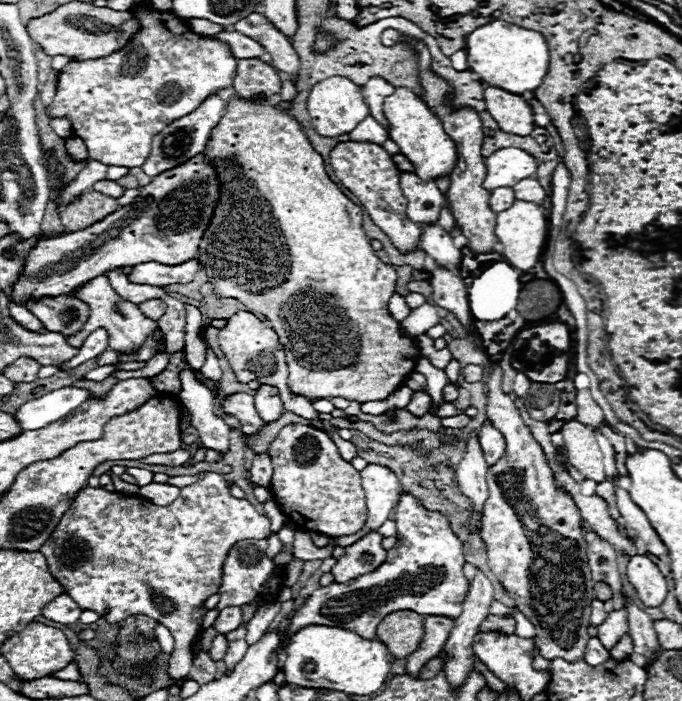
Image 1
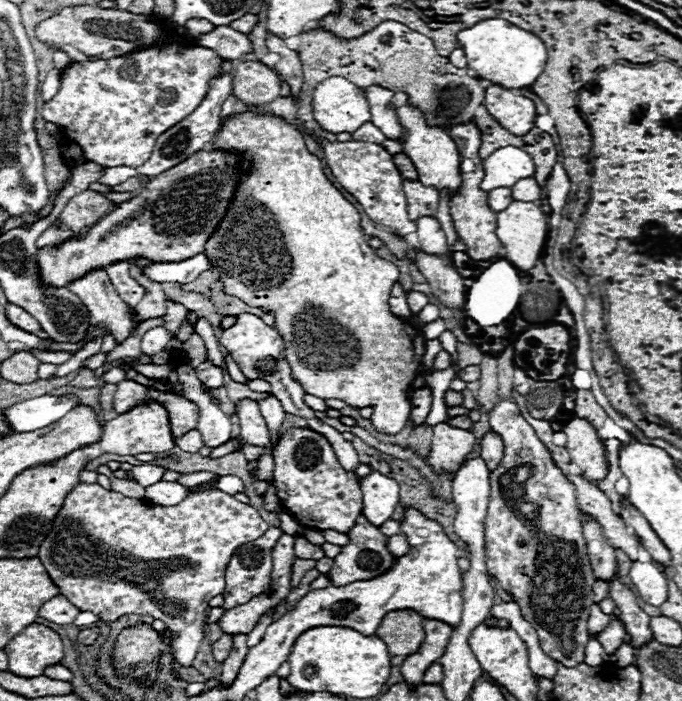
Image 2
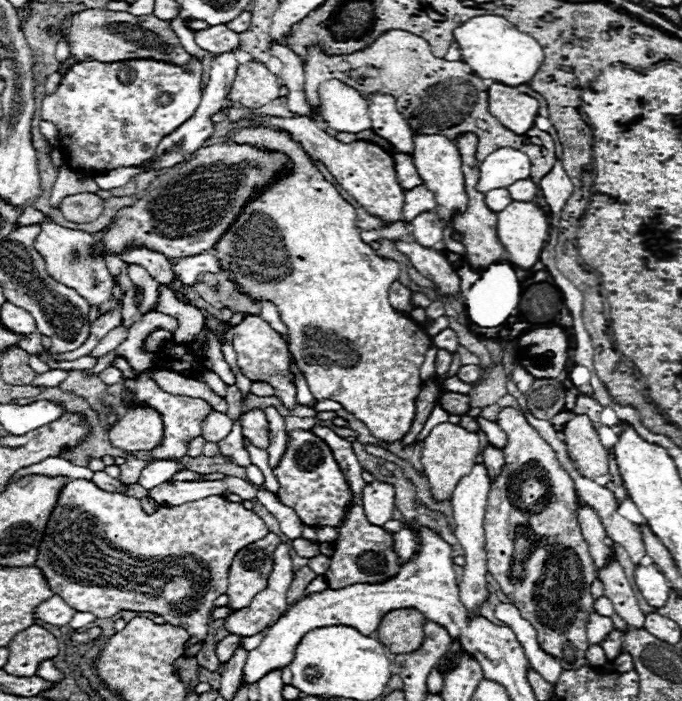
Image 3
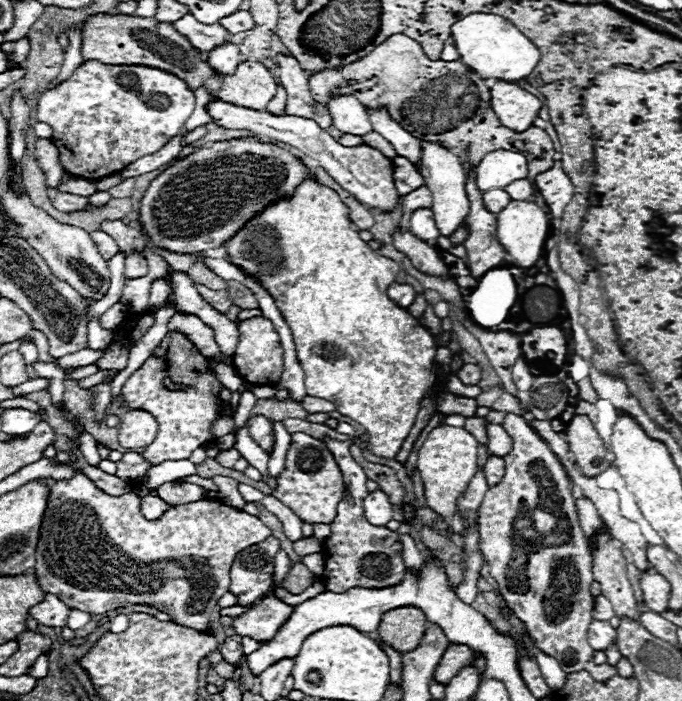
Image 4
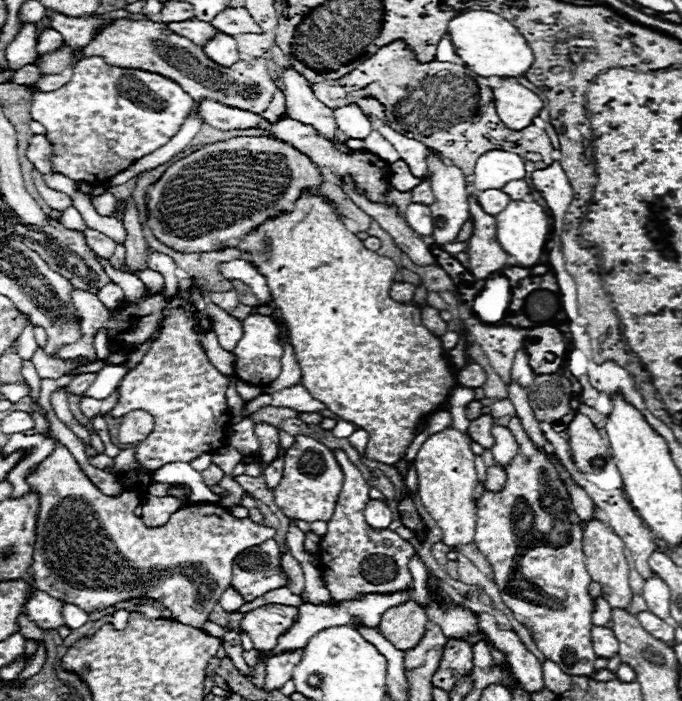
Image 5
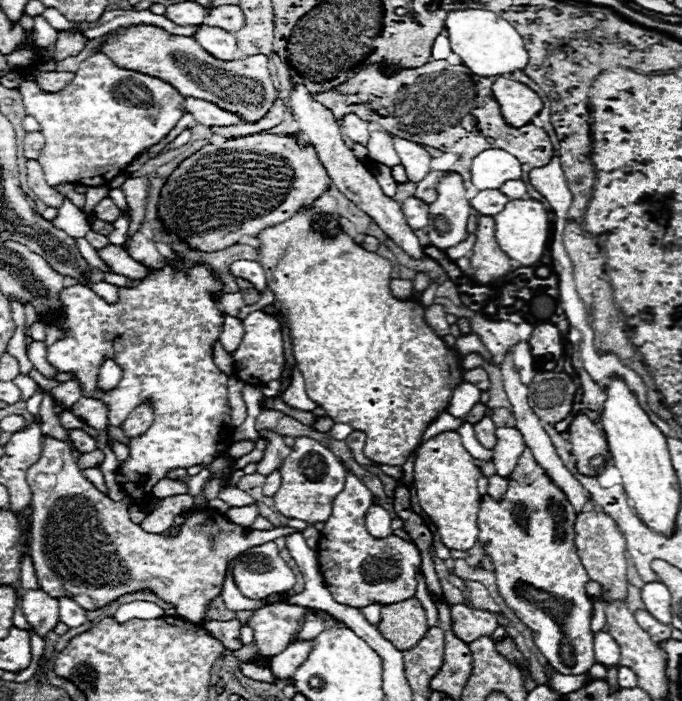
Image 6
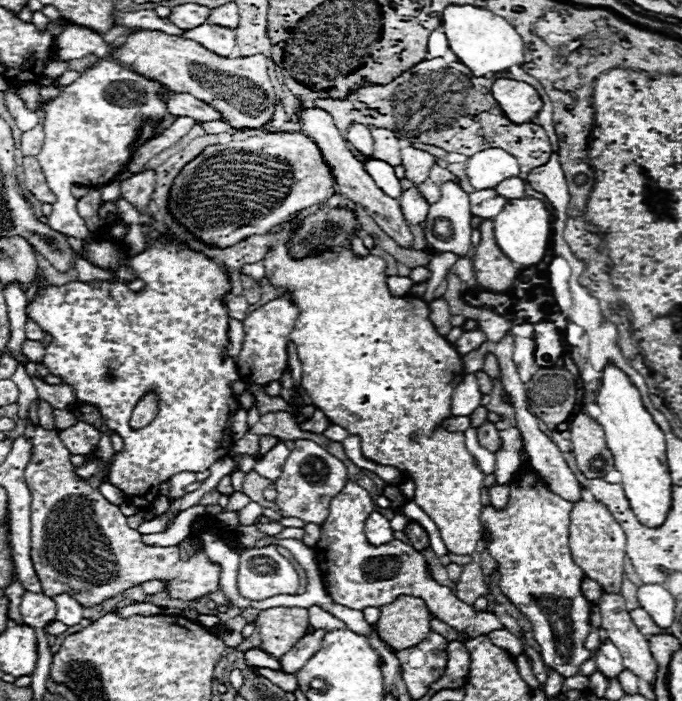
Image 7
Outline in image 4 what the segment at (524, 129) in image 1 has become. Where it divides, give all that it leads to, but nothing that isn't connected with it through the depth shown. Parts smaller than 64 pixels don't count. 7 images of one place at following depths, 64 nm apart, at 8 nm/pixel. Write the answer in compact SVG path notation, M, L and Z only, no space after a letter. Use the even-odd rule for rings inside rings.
M496 82L490 88L492 96L492 110L498 114L500 122L510 130L526 130L532 126L534 118L538 116L538 110L542 108L542 102L528 94L526 90L520 90L514 82Z

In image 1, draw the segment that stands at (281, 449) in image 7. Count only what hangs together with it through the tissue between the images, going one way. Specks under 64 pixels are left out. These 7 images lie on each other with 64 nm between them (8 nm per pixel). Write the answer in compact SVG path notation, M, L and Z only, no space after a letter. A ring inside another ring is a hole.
M238 392L238 394L226 396L222 400L222 412L238 418L244 434L256 434L262 426L262 418L258 416L256 406L254 406L254 398L250 394Z

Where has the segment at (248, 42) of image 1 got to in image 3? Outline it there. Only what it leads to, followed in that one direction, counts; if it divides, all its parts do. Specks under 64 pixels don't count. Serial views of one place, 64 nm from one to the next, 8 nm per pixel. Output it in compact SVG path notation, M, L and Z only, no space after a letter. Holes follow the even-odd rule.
M224 24L210 26L206 30L200 30L200 32L194 34L194 38L196 38L196 44L202 50L212 52L214 56L220 54L220 52L232 52L232 50L238 50L240 48L238 34L232 32L232 30L228 30Z

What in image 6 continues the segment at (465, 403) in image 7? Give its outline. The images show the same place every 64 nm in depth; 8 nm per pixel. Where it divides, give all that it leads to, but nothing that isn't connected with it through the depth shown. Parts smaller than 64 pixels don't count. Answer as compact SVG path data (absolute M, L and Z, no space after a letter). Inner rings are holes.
M462 382L454 390L450 406L446 408L446 412L450 412L454 418L464 418L478 400L480 400L480 390L470 382Z

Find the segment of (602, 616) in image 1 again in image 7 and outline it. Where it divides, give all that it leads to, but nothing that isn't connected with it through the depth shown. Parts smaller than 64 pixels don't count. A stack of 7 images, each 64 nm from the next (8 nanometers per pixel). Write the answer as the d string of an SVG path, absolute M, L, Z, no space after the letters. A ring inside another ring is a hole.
M602 642L598 648L596 648L596 666L598 670L606 676L606 678L614 678L618 676L624 666L622 666L622 656L620 656L620 650L610 642Z

